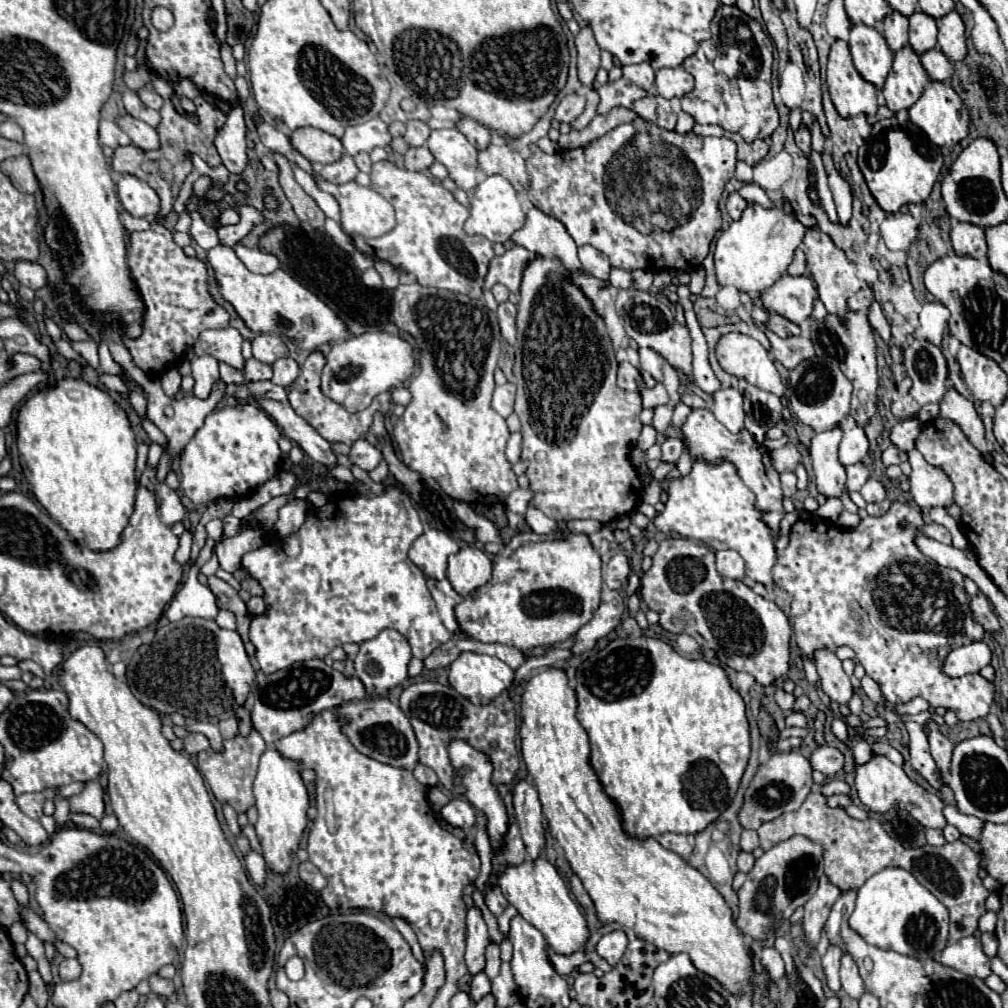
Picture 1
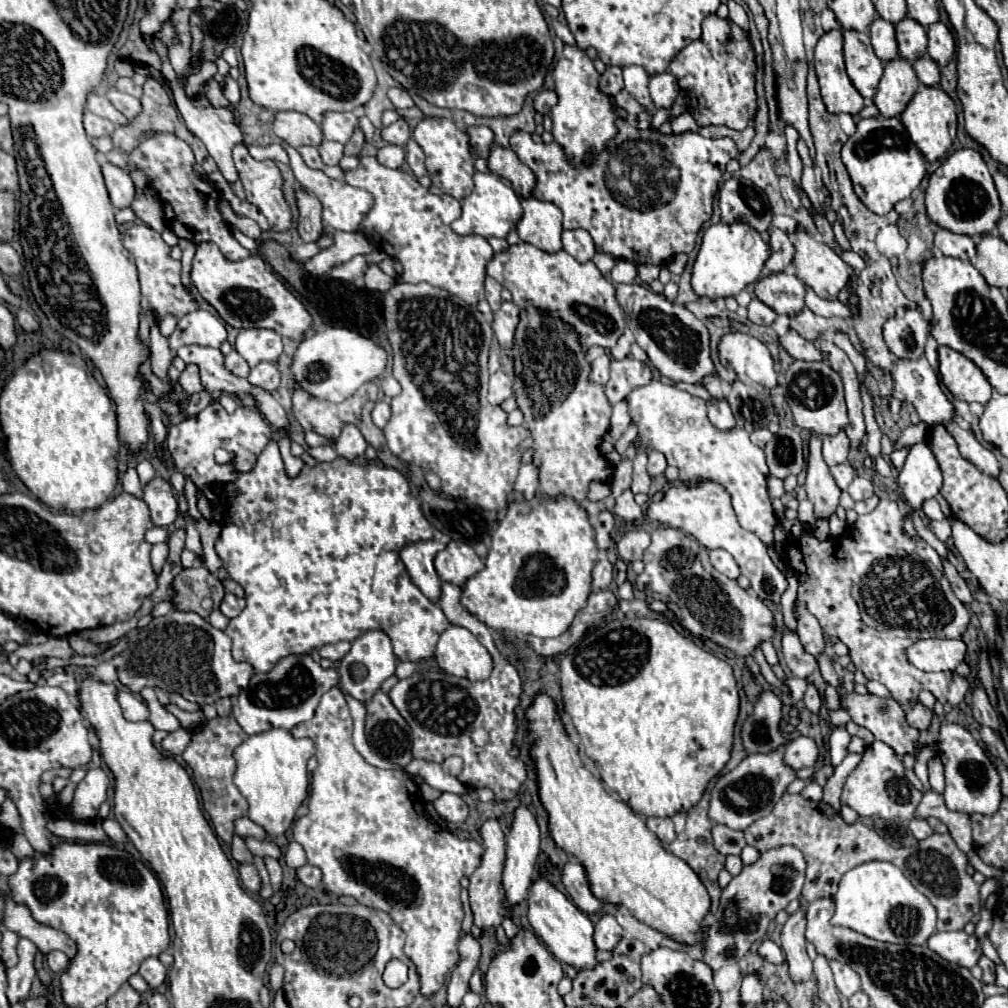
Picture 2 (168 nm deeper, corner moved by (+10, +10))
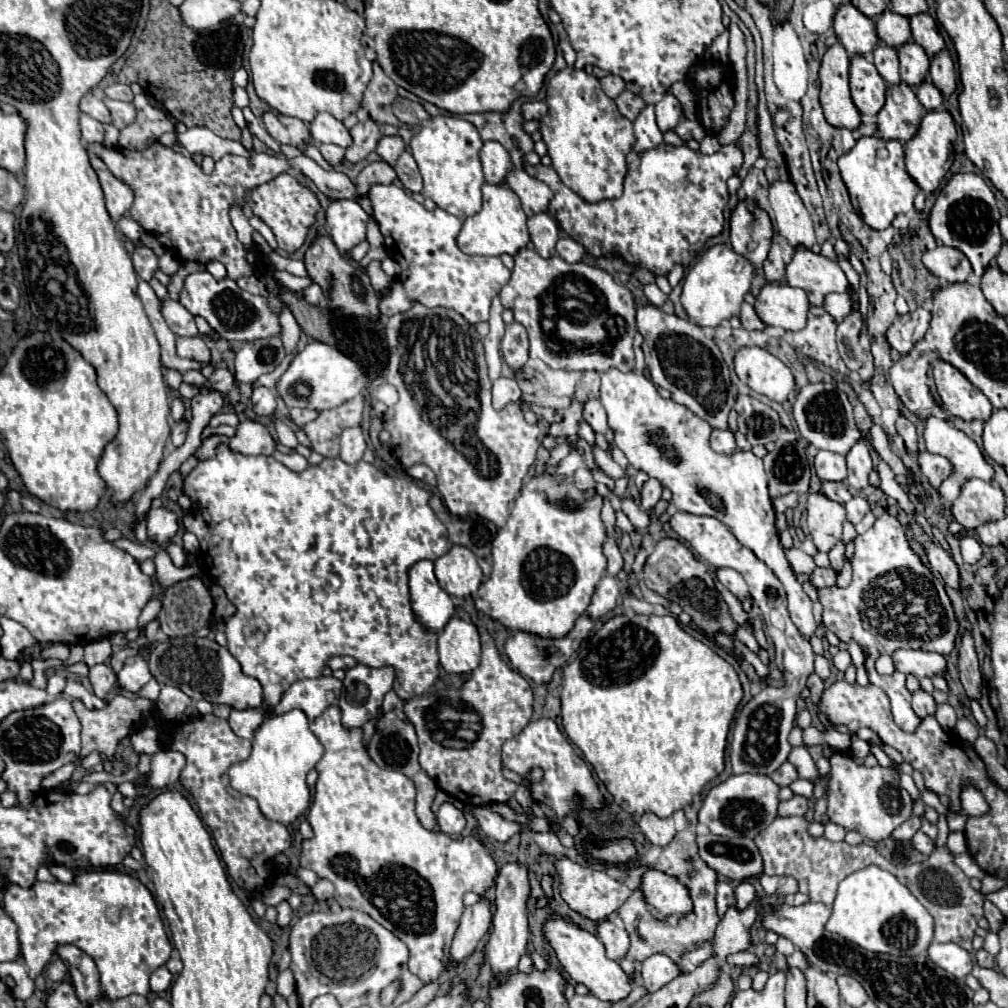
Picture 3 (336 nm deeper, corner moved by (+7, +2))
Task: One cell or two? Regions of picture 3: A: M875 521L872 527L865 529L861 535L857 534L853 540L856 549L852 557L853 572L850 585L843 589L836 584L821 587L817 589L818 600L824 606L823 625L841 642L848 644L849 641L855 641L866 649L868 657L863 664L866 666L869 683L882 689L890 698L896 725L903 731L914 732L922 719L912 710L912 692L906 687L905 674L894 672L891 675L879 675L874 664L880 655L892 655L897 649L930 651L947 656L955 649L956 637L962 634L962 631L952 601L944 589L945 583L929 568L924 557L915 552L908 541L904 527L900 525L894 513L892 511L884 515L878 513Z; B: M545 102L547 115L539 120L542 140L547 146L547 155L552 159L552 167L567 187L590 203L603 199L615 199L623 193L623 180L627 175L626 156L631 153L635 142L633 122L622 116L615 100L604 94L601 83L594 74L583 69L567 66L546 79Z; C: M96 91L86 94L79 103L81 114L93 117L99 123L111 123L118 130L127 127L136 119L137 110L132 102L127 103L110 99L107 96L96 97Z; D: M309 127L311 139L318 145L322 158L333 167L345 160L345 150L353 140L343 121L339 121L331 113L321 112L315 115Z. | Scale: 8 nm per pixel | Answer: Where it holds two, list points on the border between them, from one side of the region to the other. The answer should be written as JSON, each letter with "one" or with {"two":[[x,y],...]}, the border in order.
{"A":"one","B":"one","C":{"two":[[103,97],[102,102],[109,111],[111,122]]},"D":{"two":[[318,145],[320,143],[338,144],[344,150]]}}

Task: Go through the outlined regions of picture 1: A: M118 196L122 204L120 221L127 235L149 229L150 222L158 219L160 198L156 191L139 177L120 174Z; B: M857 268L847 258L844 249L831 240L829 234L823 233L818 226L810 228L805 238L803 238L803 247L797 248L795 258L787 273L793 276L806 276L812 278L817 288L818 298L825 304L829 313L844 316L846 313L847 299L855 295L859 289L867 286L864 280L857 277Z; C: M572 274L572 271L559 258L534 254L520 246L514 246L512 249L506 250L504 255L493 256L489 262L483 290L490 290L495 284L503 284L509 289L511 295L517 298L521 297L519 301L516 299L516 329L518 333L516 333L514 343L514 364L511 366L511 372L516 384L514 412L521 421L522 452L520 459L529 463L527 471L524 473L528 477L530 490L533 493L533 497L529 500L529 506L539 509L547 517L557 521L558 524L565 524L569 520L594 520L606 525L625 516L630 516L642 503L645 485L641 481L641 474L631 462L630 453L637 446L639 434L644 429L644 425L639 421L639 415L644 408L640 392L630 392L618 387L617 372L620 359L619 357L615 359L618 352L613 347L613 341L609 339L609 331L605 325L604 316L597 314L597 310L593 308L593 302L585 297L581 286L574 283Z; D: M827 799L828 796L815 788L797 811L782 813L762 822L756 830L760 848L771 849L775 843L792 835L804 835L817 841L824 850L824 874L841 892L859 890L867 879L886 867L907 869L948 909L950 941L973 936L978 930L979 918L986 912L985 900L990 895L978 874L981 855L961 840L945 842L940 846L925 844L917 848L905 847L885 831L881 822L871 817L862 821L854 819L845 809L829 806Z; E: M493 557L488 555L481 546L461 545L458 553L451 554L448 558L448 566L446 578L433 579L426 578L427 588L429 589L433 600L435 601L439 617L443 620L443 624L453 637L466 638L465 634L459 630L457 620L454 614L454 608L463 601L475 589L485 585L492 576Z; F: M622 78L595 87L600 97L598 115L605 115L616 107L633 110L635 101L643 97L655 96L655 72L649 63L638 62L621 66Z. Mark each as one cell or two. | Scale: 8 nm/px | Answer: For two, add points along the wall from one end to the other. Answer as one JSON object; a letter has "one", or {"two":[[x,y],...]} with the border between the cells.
{"A":{"two":[[121,209],[125,209],[134,216],[146,217],[150,221]]},"B":{"two":[[803,247],[806,261],[808,274]]},"C":{"two":[[534,254],[523,268],[516,295]]},"D":"one","E":{"two":[[446,577],[451,586],[464,597]]},"F":{"two":[[622,78],[627,78],[647,90],[654,90]]}}

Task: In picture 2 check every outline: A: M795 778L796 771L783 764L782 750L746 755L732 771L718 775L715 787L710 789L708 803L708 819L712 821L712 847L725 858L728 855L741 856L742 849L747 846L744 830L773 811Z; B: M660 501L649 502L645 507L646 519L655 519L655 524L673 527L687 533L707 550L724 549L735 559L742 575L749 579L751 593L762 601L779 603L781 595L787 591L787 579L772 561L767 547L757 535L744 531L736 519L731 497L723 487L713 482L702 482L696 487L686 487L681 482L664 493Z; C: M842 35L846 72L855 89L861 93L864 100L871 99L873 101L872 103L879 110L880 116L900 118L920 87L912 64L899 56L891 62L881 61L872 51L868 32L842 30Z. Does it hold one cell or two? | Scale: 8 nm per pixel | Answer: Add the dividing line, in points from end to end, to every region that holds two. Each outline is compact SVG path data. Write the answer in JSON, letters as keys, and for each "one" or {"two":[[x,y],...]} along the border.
{"A":{"two":[[712,824],[722,824],[743,831]]},"B":"one","C":{"two":[[884,62],[882,65],[882,75],[878,80],[872,100]]}}

